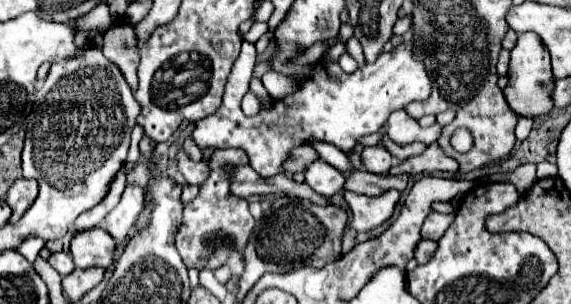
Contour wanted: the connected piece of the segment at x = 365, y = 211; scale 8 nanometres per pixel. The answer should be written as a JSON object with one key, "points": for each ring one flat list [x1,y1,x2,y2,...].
{"points":[[390,189,380,197,344,193,344,199,352,211,352,221,348,223,348,229,370,231,392,217,392,209,396,207,400,193,396,189]]}

